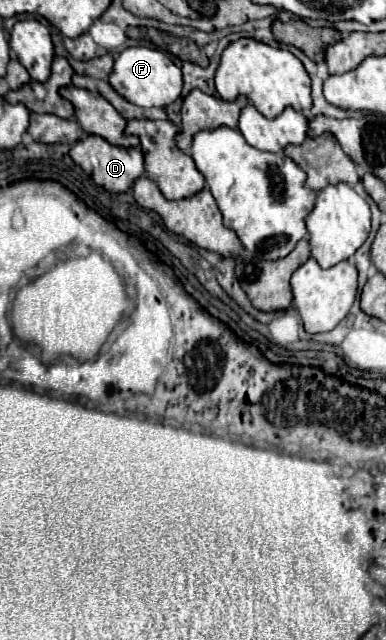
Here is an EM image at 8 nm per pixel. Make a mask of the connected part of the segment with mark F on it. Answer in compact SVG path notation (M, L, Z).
M128 47L114 61L114 71L108 77L108 83L114 87L114 91L138 107L166 107L180 97L182 71L164 51L150 47Z

